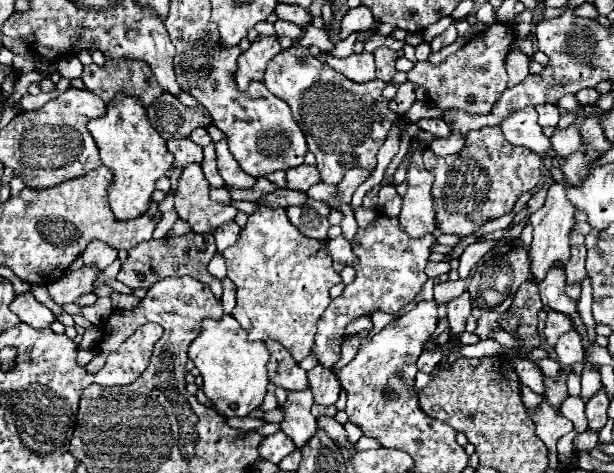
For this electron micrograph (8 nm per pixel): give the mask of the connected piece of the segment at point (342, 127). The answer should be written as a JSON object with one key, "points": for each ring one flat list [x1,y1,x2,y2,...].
{"points":[[292,46,270,60,264,84,292,108,294,120,306,136,308,150,318,160,322,182,340,184,350,168,376,168,376,152,384,144,392,124,398,122,398,114,388,110,388,102,382,98,386,86,382,80,356,84,334,72,328,64,318,62,308,48]]}

